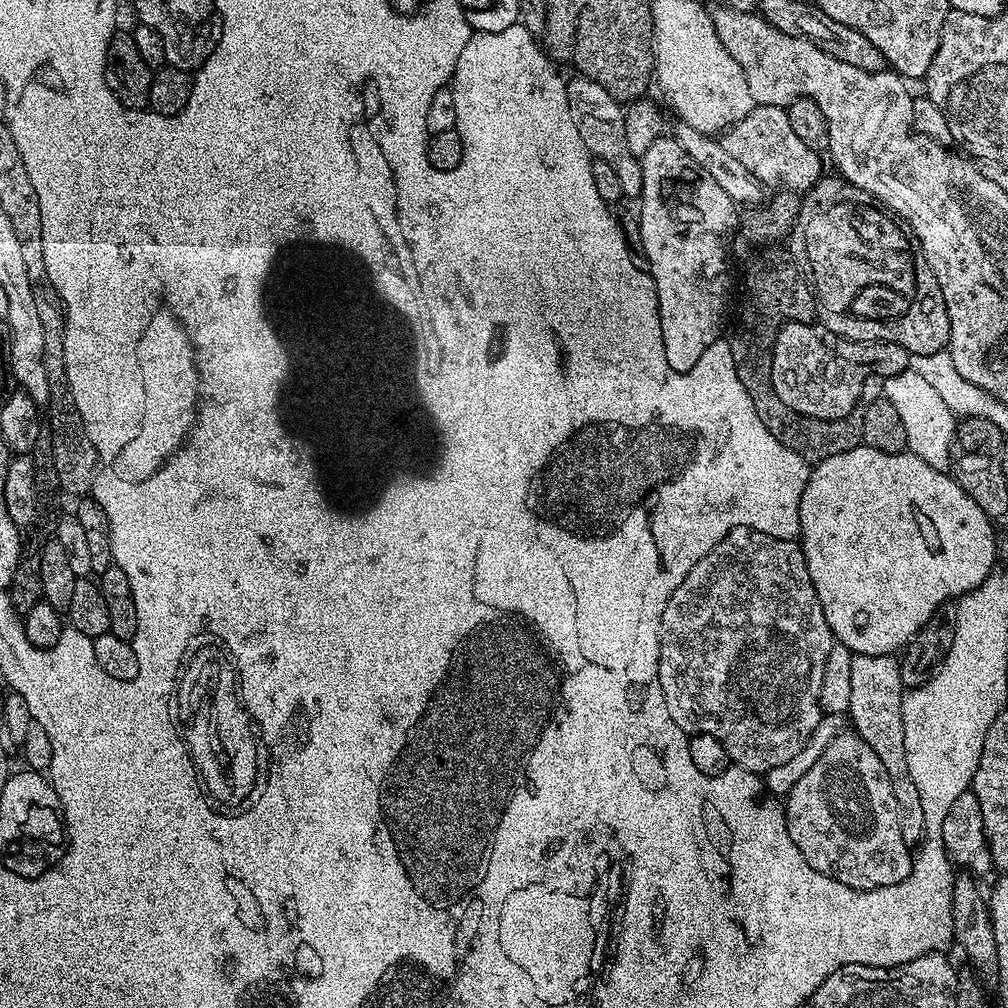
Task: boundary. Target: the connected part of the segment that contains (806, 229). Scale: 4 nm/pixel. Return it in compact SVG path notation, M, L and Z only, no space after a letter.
M825 175L815 186L803 193L800 202L800 213L790 233L790 245L792 244L793 254L798 259L805 260L808 263L806 279L812 285L812 294L816 297L814 312L815 315L820 315L817 316L819 323L847 340L861 342L881 340L887 344L900 344L912 356L925 356L926 354L945 351L950 338L950 314L946 314L946 302L942 302L942 290L938 290L938 278L934 278L934 274L930 270L926 258L921 254L912 233L908 231L904 221L896 213L890 211L879 200L874 199L866 190L854 186L850 181L841 178L839 175L831 175Z

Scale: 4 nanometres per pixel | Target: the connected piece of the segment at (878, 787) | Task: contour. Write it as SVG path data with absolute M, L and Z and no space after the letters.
M841 730L832 740L825 743L822 754L814 762L814 766L810 767L810 770L807 770L806 774L794 783L793 788L786 795L784 817L790 830L790 838L794 838L794 846L798 846L798 850L802 850L802 858L806 858L806 862L810 862L810 866L814 866L814 870L842 882L842 886L850 886L854 890L869 892L882 886L894 886L912 873L914 856L910 851L910 846L906 842L902 842L902 833L898 826L898 801L894 799L894 790L890 786L890 774L886 774L886 766L882 766L878 754L874 754L874 750L870 750L870 746L866 746L864 739L856 735L855 731Z

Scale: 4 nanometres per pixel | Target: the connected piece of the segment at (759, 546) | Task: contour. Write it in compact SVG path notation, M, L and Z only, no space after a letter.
M735 528L706 554L686 574L682 586L674 590L670 602L666 602L666 610L660 619L660 657L658 658L658 682L662 686L662 694L666 702L666 710L670 710L670 718L674 718L681 732L698 735L713 735L722 742L731 763L748 772L765 774L776 766L787 762L797 754L807 739L814 734L815 727L822 717L820 695L822 694L822 670L826 670L826 654L830 654L834 637L826 622L826 614L822 614L822 602L818 602L818 594L814 590L814 582L810 582L810 570L806 570L804 551L796 540L774 538L765 532L753 528Z

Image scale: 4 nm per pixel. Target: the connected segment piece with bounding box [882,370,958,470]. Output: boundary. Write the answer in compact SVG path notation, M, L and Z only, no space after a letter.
M911 370L894 374L885 379L882 396L890 402L890 406L894 406L894 410L898 410L902 418L902 427L906 430L908 443L907 451L922 458L922 462L930 466L947 469L952 462L950 446L956 433L958 417L950 410L950 406L946 406L946 402L942 402L942 398L930 387L930 382L926 382L922 374Z

